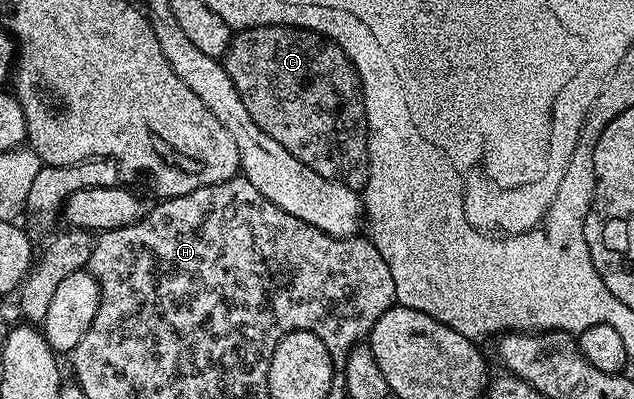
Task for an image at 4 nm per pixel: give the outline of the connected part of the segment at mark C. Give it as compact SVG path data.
M291 25L252 27L235 32L231 36L230 48L226 51L224 64L236 91L240 95L240 99L244 101L244 107L248 109L248 115L252 115L252 119L256 123L256 127L260 127L260 131L268 131L268 135L272 135L272 139L276 139L276 143L282 144L287 151L292 151L292 155L296 155L296 159L300 159L300 163L312 167L312 171L316 171L316 175L340 183L355 191L364 189L368 183L369 175L369 129L366 126L365 99L362 98L361 80L354 70L353 63L349 61L348 55L336 42L330 41L329 38L318 33L313 33L307 29L297 29Z

